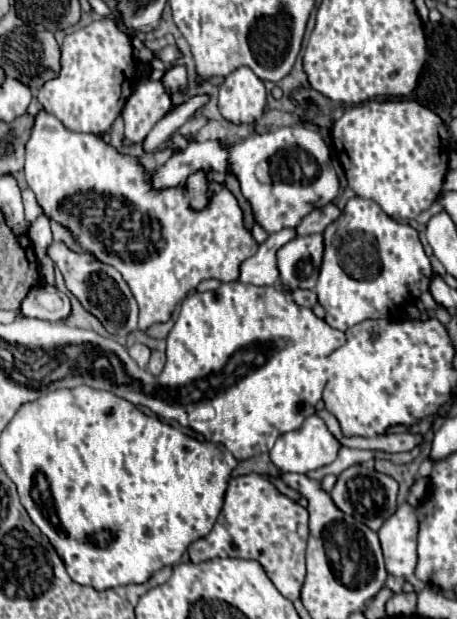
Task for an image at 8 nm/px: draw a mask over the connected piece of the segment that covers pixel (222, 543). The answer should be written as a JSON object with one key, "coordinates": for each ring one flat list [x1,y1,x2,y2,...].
{"coordinates":[[257,473,233,477,229,481,225,505,217,517,215,527,207,537,189,545,189,557,193,563,215,557,255,559,263,565,277,591,289,601,295,601,299,599,299,591,305,579,305,547,309,537,307,521,307,509,281,495,269,479]]}

